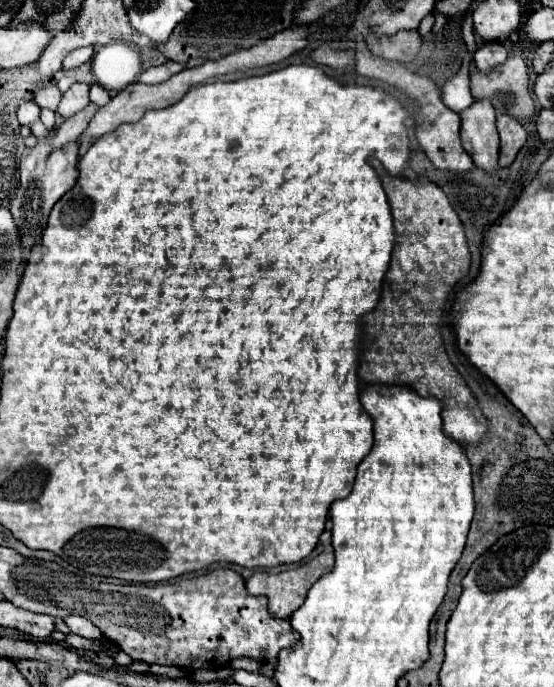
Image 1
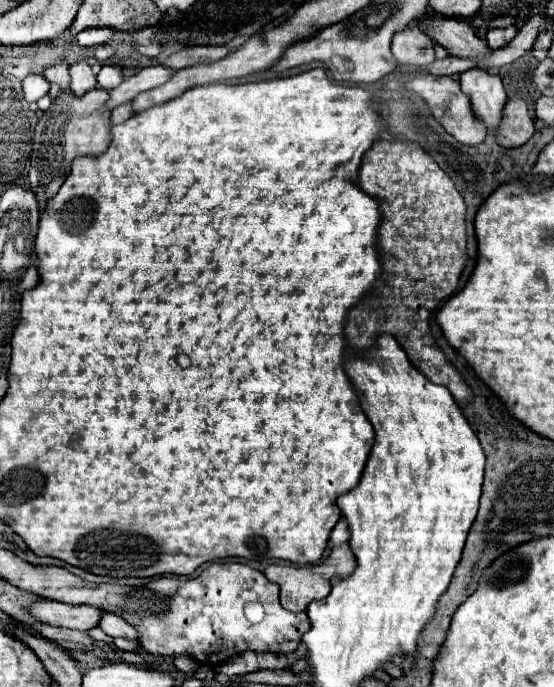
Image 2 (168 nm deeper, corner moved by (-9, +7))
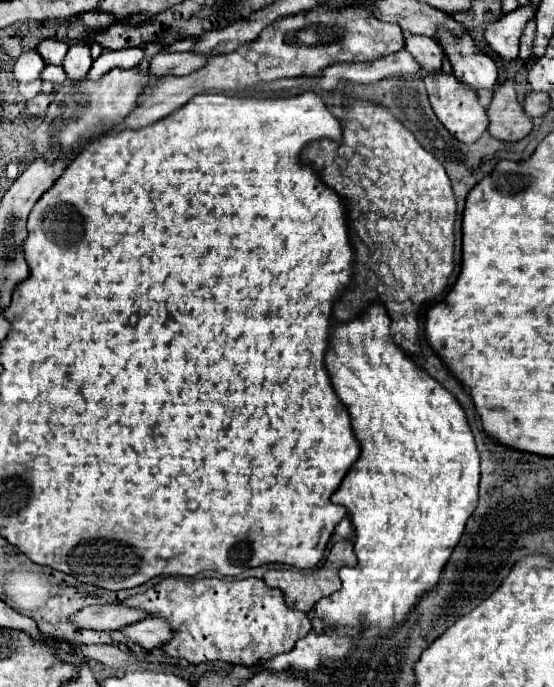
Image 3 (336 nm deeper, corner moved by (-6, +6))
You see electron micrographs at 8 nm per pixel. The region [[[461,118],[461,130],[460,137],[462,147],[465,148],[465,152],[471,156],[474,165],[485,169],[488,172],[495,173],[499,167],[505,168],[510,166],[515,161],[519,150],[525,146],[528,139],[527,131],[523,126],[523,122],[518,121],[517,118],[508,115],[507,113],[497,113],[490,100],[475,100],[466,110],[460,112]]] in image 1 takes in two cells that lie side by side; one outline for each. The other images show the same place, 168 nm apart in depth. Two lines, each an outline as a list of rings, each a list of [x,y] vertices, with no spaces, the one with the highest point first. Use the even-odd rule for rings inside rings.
[[[475,100],[460,112],[462,147],[474,165],[495,173],[499,169],[500,138],[496,127],[497,112],[490,100]]]
[[[497,113],[495,123],[500,138],[498,165],[505,168],[515,161],[519,150],[525,146],[527,131],[523,122],[507,113]]]

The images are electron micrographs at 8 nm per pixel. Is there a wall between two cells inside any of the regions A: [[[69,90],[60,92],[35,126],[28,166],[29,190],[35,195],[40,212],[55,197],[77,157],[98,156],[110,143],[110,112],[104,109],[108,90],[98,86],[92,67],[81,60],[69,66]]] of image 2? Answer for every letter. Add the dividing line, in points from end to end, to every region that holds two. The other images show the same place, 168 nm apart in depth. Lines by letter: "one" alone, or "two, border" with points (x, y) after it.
A: two, border (97, 86), (95, 85), (81, 96), (77, 96), (69, 90)

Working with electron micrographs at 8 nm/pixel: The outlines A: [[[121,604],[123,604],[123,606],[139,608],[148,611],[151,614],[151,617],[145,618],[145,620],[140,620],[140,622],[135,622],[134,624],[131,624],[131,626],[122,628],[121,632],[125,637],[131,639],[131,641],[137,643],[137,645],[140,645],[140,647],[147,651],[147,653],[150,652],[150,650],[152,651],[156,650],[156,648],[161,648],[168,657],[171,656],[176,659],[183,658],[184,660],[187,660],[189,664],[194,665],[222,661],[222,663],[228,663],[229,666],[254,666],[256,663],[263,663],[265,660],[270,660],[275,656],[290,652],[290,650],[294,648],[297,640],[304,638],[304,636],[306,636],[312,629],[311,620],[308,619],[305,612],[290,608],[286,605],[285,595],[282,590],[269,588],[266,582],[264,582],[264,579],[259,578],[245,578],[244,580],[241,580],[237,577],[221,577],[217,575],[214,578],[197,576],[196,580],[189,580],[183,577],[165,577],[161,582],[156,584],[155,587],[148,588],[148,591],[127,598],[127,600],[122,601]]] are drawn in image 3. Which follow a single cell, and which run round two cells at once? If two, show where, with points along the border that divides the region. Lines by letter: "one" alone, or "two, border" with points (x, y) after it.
A: two, border (151, 617), (163, 618), (172, 630), (172, 636), (160, 647)

